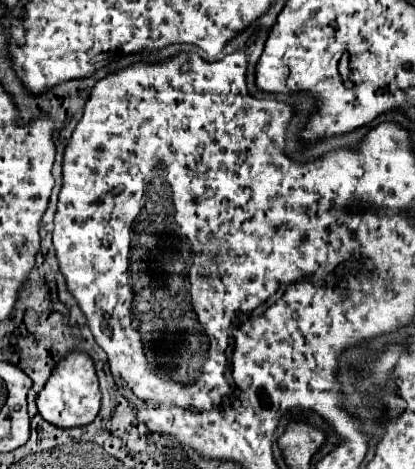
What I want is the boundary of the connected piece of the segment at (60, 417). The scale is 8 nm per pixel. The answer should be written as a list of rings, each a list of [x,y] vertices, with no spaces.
[[[70,353],[64,361],[60,361],[54,373],[50,375],[46,387],[38,395],[36,405],[38,413],[56,427],[70,429],[70,427],[90,425],[100,409],[100,389],[92,359],[86,353]]]

